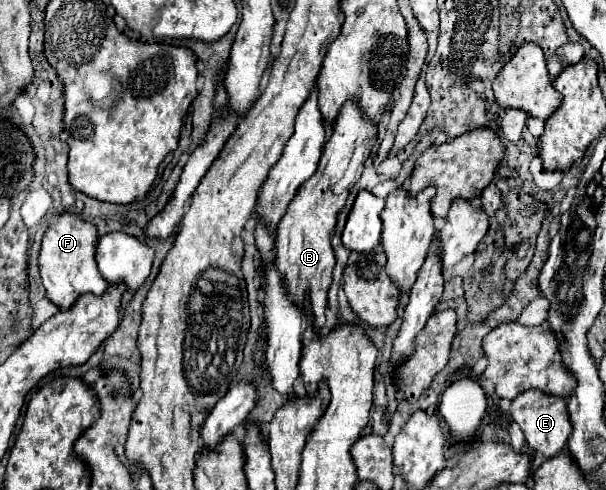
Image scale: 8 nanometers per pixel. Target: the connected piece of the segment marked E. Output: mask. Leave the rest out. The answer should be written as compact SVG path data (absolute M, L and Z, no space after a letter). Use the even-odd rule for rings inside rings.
M523 392L521 396L517 396L511 402L509 416L523 430L527 444L537 454L541 454L543 458L551 458L551 456L555 456L557 452L561 452L567 446L567 440L569 440L569 434L571 434L571 424L569 424L567 406L565 406L563 398L545 396L541 392Z

